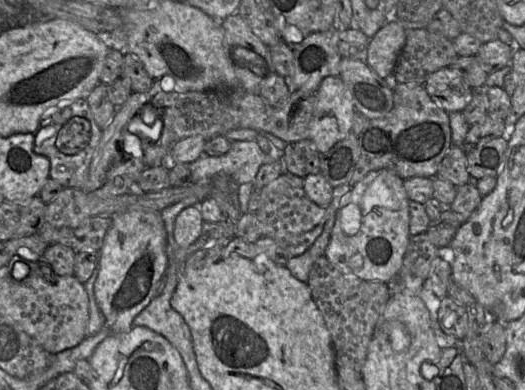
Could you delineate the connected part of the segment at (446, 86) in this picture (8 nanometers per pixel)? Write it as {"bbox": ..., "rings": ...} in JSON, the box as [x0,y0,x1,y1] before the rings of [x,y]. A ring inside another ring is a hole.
{"bbox":[424,67,474,113],"rings":[[[450,67],[432,73],[424,87],[433,101],[448,113],[462,112],[471,101],[474,91],[461,73]]]}

